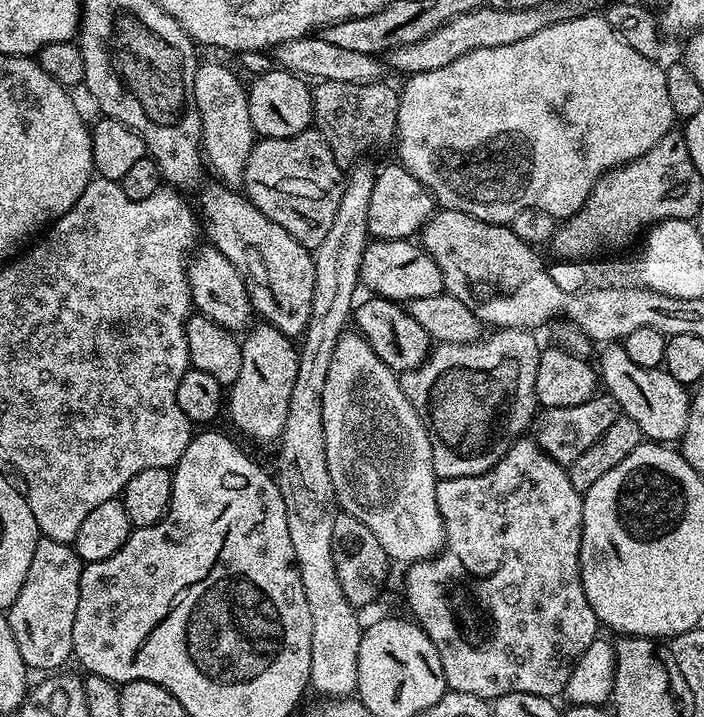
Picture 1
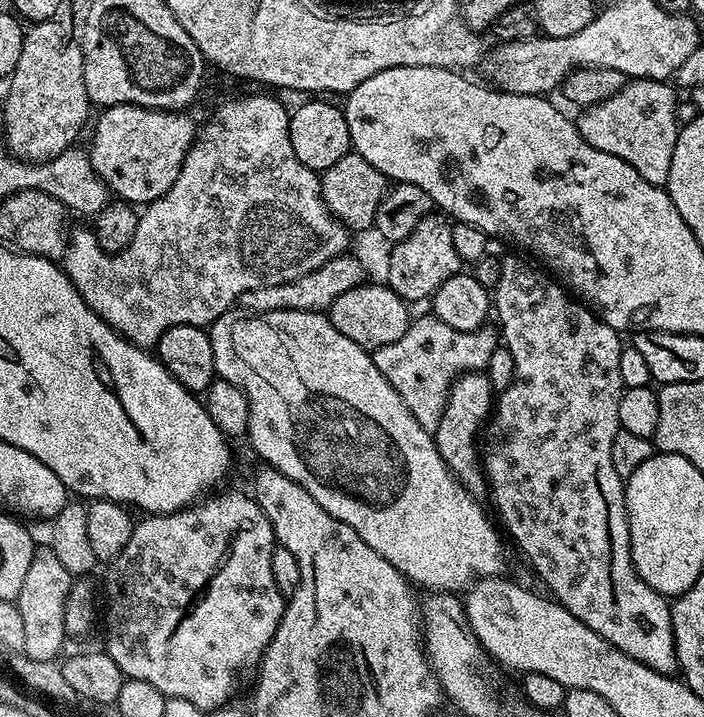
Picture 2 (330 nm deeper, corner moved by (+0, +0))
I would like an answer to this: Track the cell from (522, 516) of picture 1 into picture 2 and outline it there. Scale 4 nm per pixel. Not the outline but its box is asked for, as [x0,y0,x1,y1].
[434,371,494,494]

